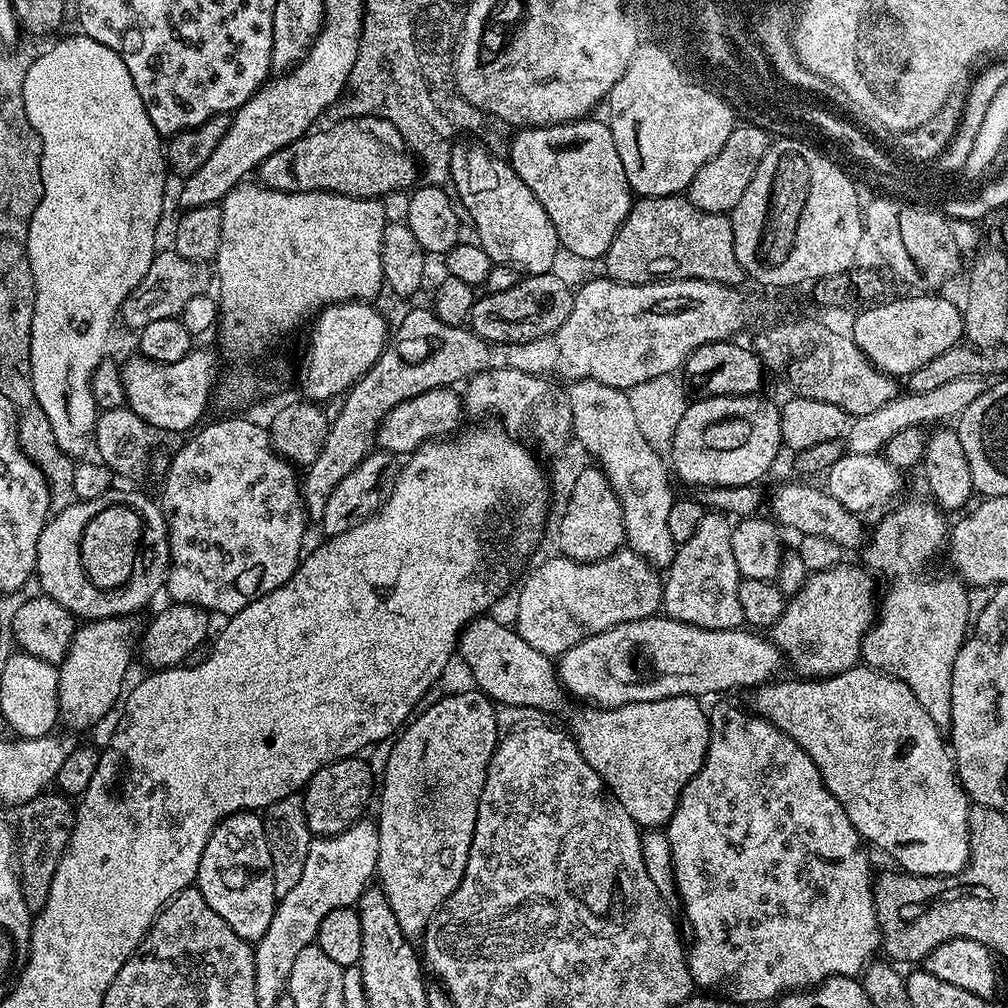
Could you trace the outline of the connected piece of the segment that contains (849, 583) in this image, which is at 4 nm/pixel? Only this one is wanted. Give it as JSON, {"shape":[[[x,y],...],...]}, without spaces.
{"shape":[[[841,562],[830,570],[813,572],[808,580],[792,596],[787,597],[784,613],[770,629],[770,639],[780,651],[781,657],[793,668],[793,673],[804,678],[823,678],[837,676],[861,663],[861,650],[864,636],[872,631],[878,615],[878,596],[872,593],[873,573],[863,566],[855,568],[852,564]]]}

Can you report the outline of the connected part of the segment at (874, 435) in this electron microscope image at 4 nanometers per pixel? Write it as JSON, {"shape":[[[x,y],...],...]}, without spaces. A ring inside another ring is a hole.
{"shape":[[[959,376],[950,378],[943,386],[938,386],[934,390],[925,392],[908,392],[907,394],[898,394],[874,414],[862,414],[851,421],[850,427],[846,433],[846,448],[848,452],[854,454],[877,454],[898,434],[898,430],[907,428],[918,428],[921,426],[935,425],[937,422],[944,422],[947,416],[958,418],[978,398],[983,394],[986,384],[978,376]],[[935,420],[940,420],[936,421]]]}

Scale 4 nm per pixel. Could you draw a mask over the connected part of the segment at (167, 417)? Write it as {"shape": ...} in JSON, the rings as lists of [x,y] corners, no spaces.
{"shape":[[[199,348],[173,364],[154,362],[139,354],[133,354],[122,364],[120,373],[127,407],[142,418],[149,429],[188,434],[205,419],[208,399],[214,396],[212,379],[216,376],[216,360],[206,349]]]}

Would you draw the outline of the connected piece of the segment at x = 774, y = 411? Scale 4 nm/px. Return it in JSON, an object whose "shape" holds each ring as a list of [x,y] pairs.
{"shape":[[[763,395],[754,396],[709,396],[707,398],[697,399],[695,402],[689,403],[682,420],[678,424],[677,432],[674,434],[672,447],[670,449],[670,468],[673,473],[676,472],[688,484],[696,484],[697,489],[701,488],[717,488],[718,486],[746,486],[747,484],[756,484],[767,474],[772,468],[772,463],[776,460],[776,455],[782,452],[780,442],[780,409],[774,403],[763,400]]]}

